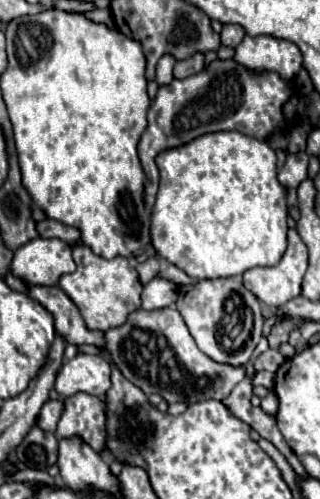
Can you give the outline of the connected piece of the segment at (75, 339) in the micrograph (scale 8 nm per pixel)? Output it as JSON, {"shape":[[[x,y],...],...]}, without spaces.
{"shape":[[[29,287],[29,295],[41,301],[49,313],[53,313],[57,335],[71,345],[97,345],[105,347],[105,335],[101,331],[89,331],[79,309],[59,287]]]}

